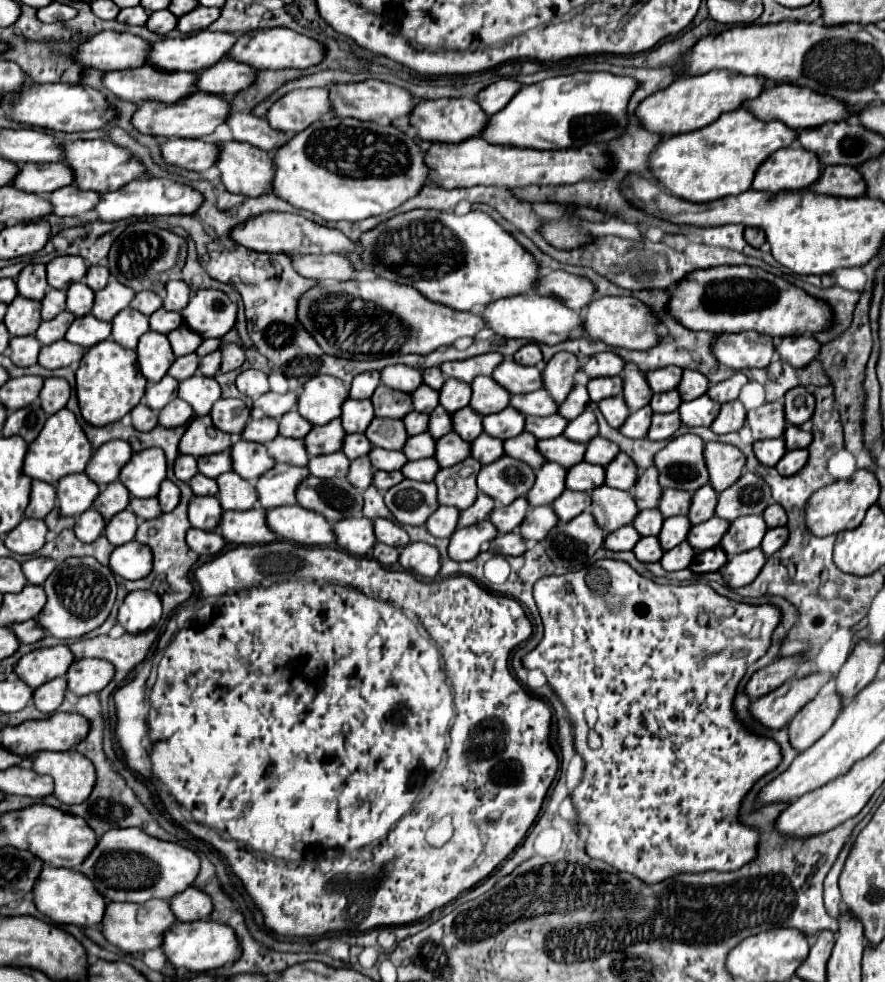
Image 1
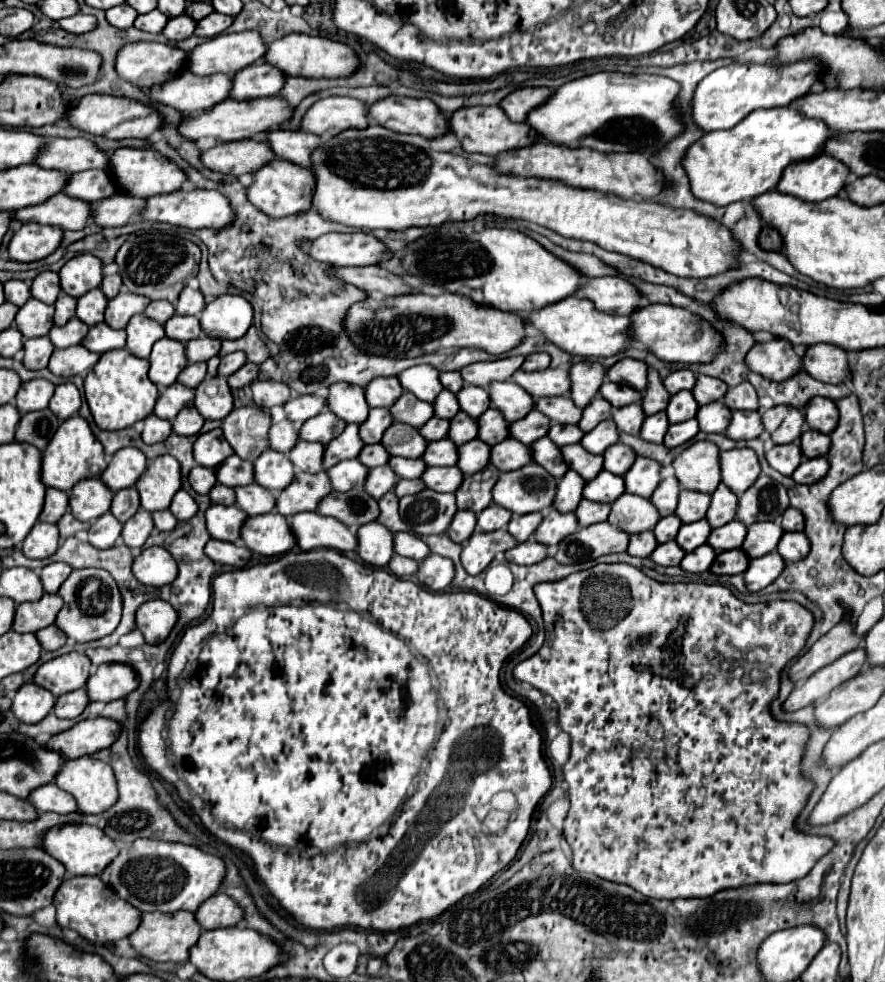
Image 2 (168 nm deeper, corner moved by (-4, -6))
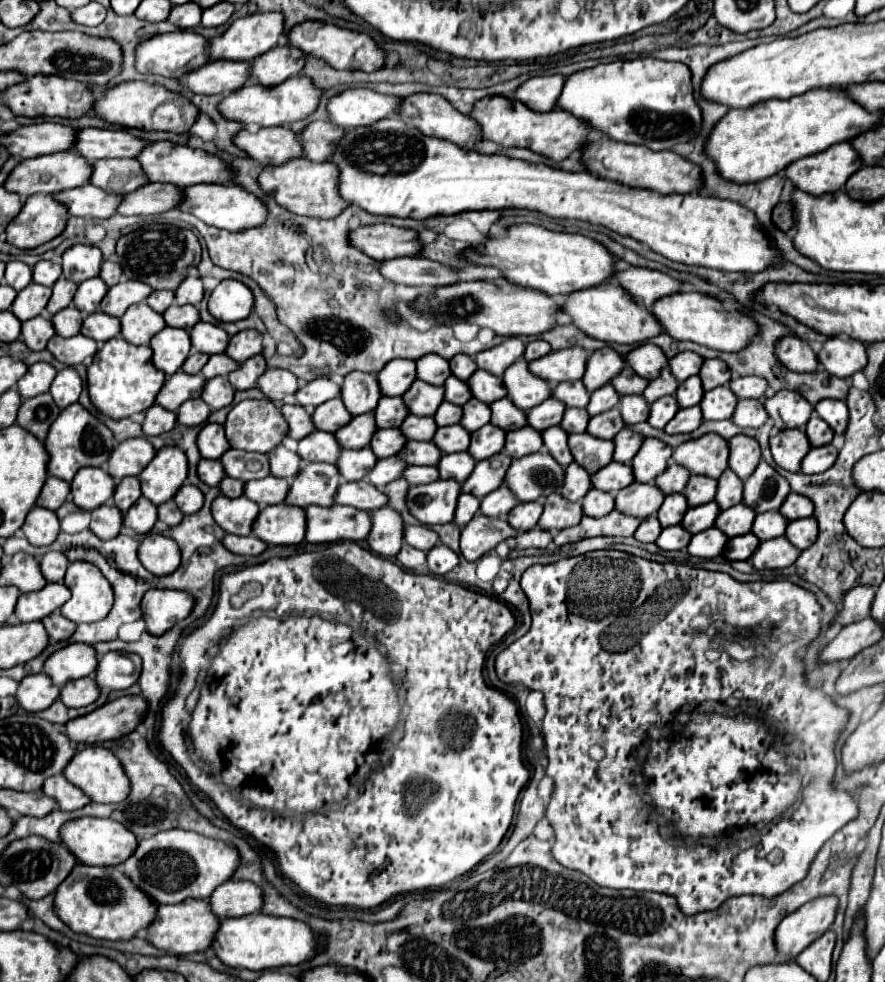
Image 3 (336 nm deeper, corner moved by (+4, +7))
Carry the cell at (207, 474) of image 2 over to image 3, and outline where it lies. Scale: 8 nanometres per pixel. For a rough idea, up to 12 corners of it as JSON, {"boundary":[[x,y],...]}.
{"boundary":[[204,460],[198,476],[208,486],[218,486],[226,472],[222,462]]}

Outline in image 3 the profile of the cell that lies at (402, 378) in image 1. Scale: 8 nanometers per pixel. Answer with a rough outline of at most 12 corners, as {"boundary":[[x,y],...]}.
{"boundary":[[438,354],[416,360],[418,378],[442,386],[450,362]]}

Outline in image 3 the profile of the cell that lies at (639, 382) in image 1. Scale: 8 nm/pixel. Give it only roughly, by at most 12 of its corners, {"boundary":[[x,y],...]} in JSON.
{"boundary":[[668,368],[648,384],[642,396],[648,404],[678,390]]}

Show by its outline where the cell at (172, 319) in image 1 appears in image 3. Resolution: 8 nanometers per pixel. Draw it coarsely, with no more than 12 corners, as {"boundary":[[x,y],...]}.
{"boundary":[[172,304],[162,316],[168,326],[192,330],[196,306]]}

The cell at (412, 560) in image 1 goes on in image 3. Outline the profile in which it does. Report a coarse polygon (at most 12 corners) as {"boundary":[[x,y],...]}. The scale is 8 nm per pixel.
{"boundary":[[438,544],[428,552],[428,570],[444,576],[458,566],[458,554]]}

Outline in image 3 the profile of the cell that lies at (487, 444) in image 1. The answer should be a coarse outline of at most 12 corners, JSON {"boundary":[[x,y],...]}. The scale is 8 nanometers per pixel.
{"boundary":[[532,426],[506,434],[504,452],[522,458],[542,450]]}

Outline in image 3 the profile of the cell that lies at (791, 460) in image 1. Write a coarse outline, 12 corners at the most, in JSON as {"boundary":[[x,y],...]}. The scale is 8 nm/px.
{"boundary":[[828,444],[812,448],[802,460],[804,474],[826,472],[838,458]]}

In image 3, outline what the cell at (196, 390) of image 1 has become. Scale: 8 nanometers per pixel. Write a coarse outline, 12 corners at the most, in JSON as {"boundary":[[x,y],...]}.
{"boundary":[[226,376],[206,382],[202,400],[214,408],[232,404],[236,388]]}

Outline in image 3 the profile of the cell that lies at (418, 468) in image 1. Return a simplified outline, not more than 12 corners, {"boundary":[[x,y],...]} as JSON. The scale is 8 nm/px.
{"boundary":[[470,452],[444,454],[440,478],[464,482],[476,466]]}

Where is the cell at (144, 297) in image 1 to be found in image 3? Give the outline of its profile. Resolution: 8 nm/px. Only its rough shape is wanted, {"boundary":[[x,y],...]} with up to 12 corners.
{"boundary":[[170,290],[152,292],[146,298],[150,308],[162,314],[174,302]]}

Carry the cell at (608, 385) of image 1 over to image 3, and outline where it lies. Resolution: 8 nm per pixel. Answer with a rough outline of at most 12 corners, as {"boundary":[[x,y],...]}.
{"boundary":[[628,366],[612,380],[620,396],[642,394],[650,382]]}

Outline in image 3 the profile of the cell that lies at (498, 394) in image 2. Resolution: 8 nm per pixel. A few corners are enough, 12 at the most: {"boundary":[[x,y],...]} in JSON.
{"boundary":[[526,360],[502,376],[508,398],[524,412],[552,396],[552,384],[534,376]]}

